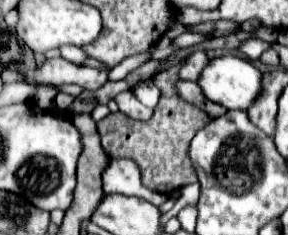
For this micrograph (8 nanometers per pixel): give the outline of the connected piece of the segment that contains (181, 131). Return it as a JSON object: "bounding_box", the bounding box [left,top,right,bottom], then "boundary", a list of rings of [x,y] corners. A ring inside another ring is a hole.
{"bounding_box":[98,60,210,192],"boundary":[[[180,60],[170,70],[164,70],[154,76],[154,84],[160,88],[162,96],[150,120],[142,122],[122,112],[116,112],[116,114],[108,114],[104,120],[98,122],[98,132],[106,156],[134,160],[140,166],[142,184],[158,192],[174,192],[176,188],[182,188],[198,180],[196,172],[192,170],[192,164],[188,162],[188,144],[194,138],[194,134],[210,120],[210,116],[204,110],[178,98],[180,94],[174,82],[178,82],[178,70],[182,66],[184,60]]]}

